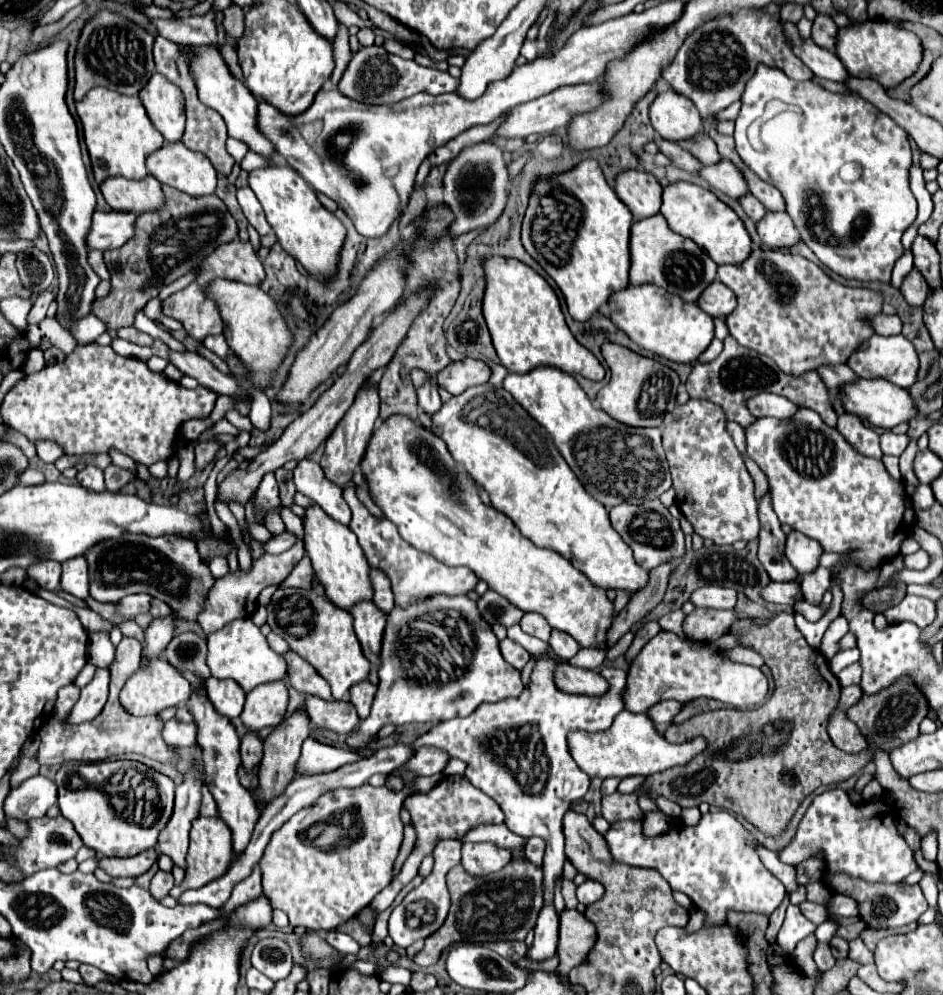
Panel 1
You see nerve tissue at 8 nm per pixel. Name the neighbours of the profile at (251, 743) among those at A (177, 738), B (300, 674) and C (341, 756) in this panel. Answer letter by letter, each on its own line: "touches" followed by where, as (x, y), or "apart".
A: apart
B: apart
C: apart

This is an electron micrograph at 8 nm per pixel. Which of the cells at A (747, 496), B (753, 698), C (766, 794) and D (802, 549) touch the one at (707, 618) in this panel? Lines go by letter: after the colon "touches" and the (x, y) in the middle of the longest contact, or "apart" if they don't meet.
A: apart
B: touches (691, 641)
C: touches (731, 624)
D: apart

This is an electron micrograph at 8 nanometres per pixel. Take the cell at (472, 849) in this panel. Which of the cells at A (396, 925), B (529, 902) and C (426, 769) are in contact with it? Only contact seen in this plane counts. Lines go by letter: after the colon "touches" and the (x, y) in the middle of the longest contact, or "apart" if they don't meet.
A: touches (460, 853)
B: touches (488, 873)
C: apart

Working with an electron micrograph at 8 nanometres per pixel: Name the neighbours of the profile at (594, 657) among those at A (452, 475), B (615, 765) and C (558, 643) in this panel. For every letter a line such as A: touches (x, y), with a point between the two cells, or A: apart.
A: touches (593, 646)
B: apart
C: touches (574, 655)

